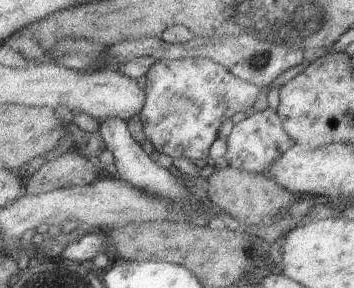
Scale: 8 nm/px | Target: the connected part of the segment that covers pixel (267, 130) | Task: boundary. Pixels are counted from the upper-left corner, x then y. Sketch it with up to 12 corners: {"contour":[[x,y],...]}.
{"contour":[[268,107],[232,125],[227,166],[267,174],[295,142]]}

